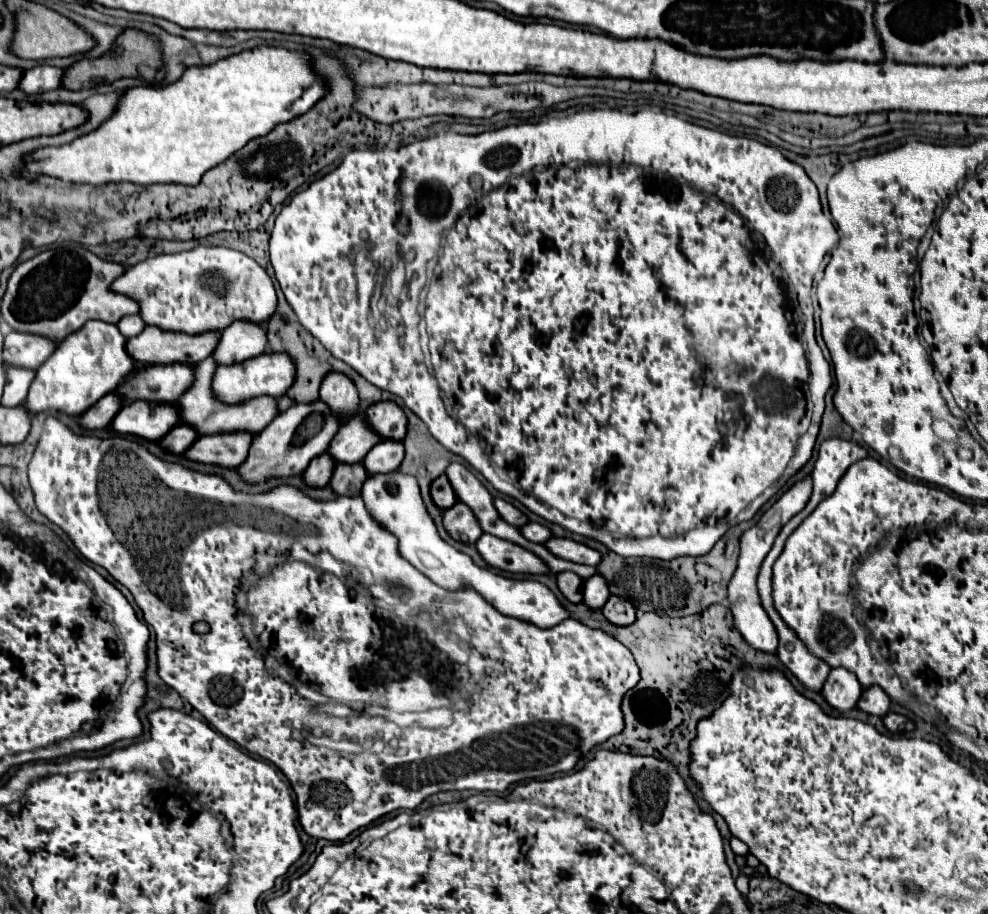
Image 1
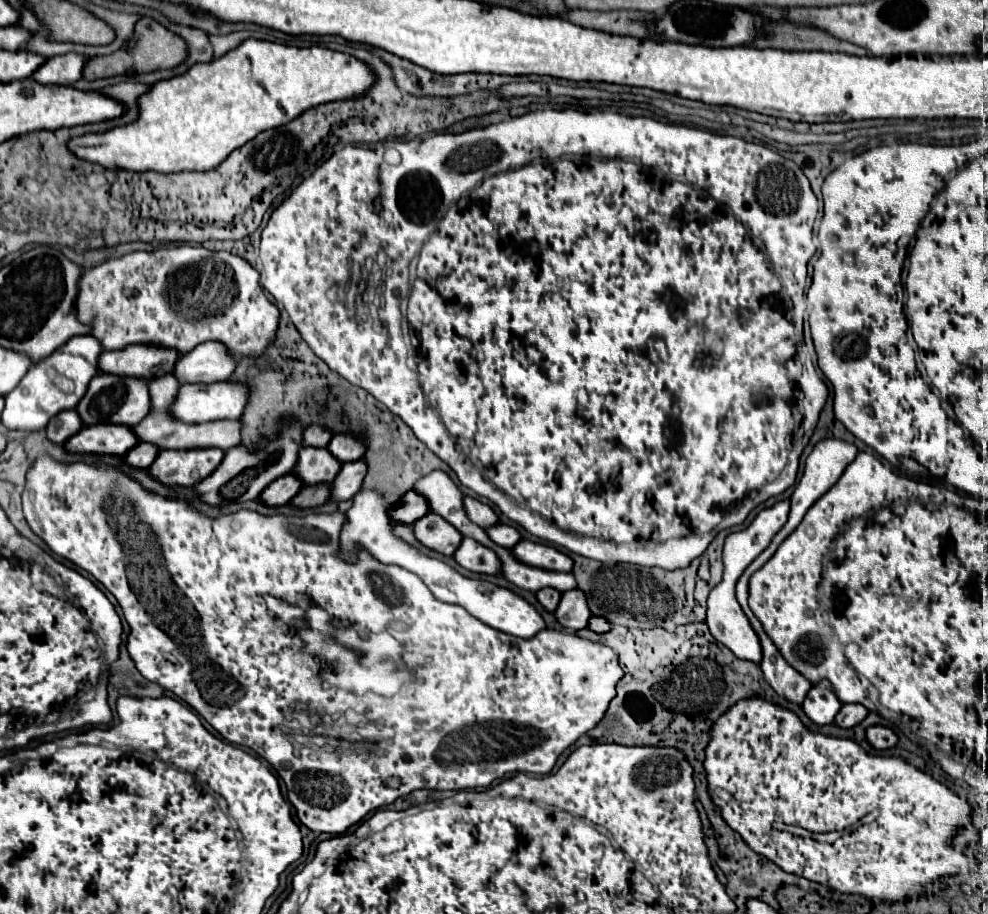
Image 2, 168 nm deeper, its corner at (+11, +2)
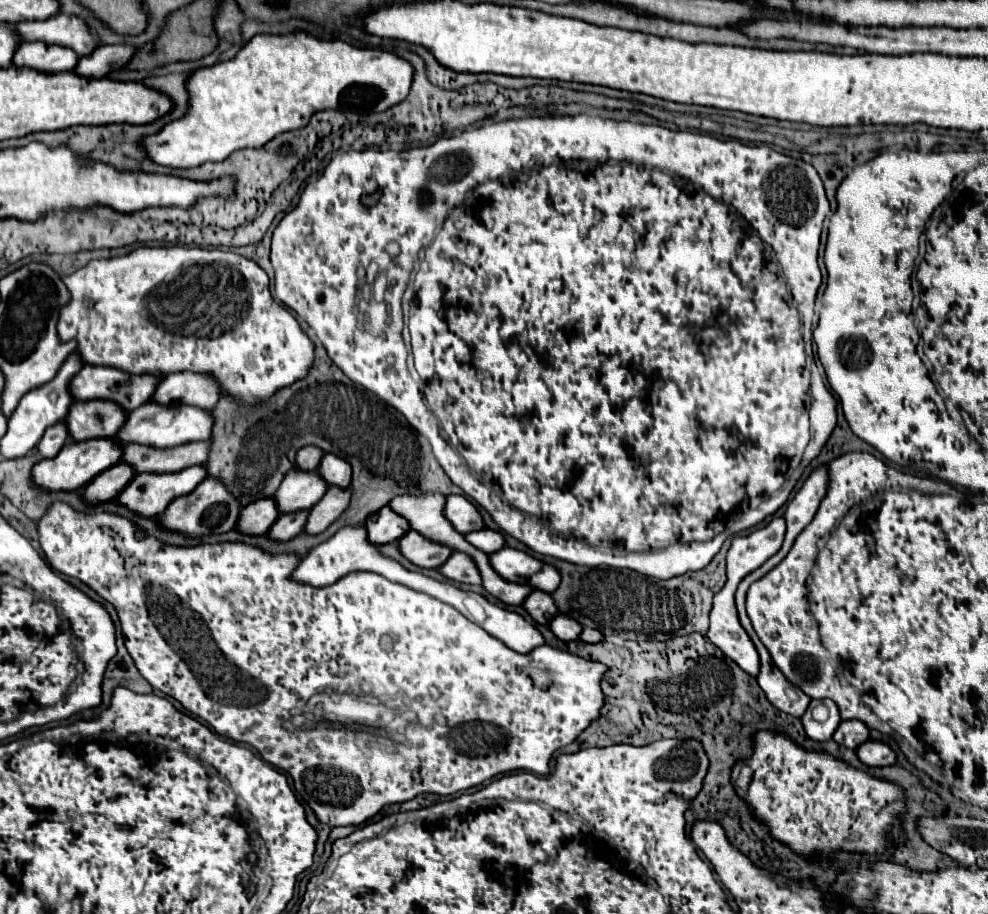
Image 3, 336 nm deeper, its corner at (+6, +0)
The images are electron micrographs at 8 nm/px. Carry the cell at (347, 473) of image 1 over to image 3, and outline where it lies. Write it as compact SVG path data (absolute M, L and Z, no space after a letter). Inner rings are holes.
M308 510L280 514L278 520L274 522L274 526L270 528L270 536L274 540L290 540L292 536L296 536L298 532L304 530L306 522L308 522Z

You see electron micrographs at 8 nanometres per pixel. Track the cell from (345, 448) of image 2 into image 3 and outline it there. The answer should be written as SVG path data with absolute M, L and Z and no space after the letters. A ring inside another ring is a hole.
M326 454L326 456L322 458L318 470L320 470L322 478L324 478L330 486L342 486L342 488L350 486L352 466L350 466L344 458L340 458L340 456L336 456L336 454Z

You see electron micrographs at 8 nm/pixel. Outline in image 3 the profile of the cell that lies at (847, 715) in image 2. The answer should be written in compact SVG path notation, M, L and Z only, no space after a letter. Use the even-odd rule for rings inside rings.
M844 720L834 732L834 740L848 748L858 748L868 740L868 726L862 720Z

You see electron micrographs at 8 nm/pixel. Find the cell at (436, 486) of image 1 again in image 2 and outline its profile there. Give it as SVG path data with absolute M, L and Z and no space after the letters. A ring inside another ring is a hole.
M411 490L411 492L407 492L407 494L397 502L397 506L391 508L389 516L391 516L391 522L413 524L413 522L417 522L419 518L423 518L427 512L429 512L429 506L427 506L425 498L421 498L419 494L415 494L415 492Z

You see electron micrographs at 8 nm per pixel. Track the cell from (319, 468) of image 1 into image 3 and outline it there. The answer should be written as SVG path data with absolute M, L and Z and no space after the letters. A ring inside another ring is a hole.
M274 498L256 500L254 504L248 504L240 512L238 528L246 534L264 534L276 522L278 514L280 514L280 510L278 510L278 504Z

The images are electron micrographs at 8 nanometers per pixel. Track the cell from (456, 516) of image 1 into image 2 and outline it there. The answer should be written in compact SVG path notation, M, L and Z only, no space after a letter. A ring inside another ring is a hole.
M427 514L421 520L417 520L413 524L413 532L423 546L443 556L453 556L457 546L463 540L463 536L457 530L453 530L453 526L445 522L443 518L439 518L437 514Z

